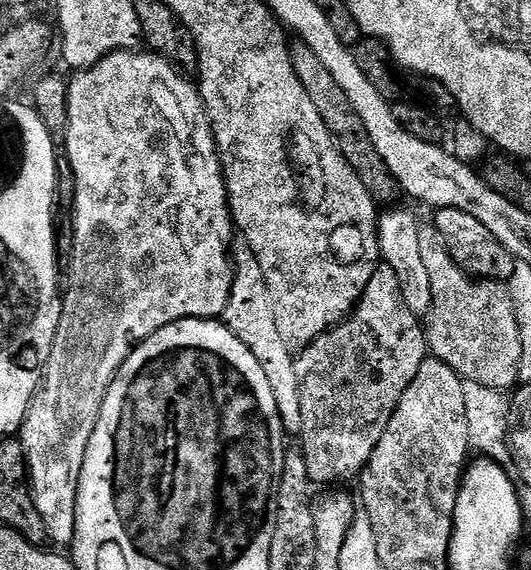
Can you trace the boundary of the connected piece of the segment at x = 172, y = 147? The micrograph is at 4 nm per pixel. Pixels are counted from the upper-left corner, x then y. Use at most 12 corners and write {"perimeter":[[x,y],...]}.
{"perimeter":[[115,51],[69,82],[75,236],[17,436],[74,544],[115,374],[218,320],[233,220],[199,88]]}

